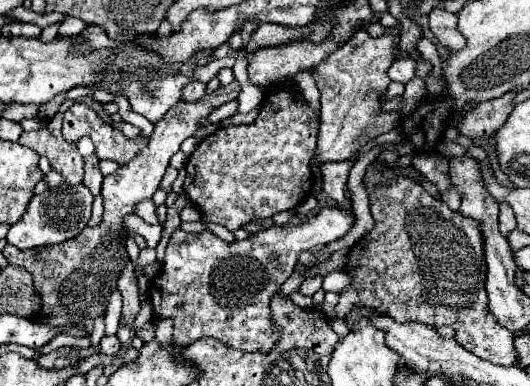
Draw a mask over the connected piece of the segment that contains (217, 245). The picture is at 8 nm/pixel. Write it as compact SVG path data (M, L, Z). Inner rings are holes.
M323 207L315 215L307 217L301 225L287 225L287 227L271 227L263 229L257 235L251 235L249 239L225 243L211 231L203 233L185 233L181 229L173 231L171 241L165 249L163 269L161 273L151 281L151 305L155 319L169 317L175 321L173 329L173 341L179 347L187 347L197 339L213 337L229 347L241 349L241 351L271 351L279 339L279 325L273 323L269 301L271 295L279 291L279 287L289 279L297 265L297 255L301 251L313 249L317 245L327 245L339 237L343 237L355 223L355 215L347 209L339 207Z

